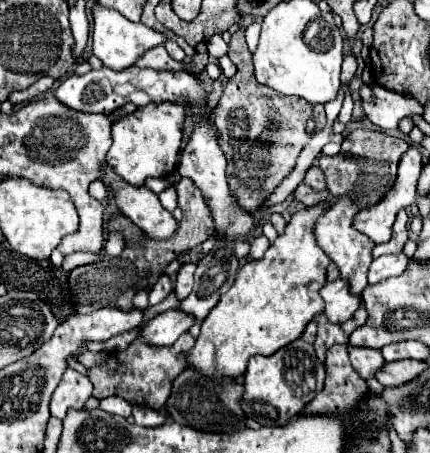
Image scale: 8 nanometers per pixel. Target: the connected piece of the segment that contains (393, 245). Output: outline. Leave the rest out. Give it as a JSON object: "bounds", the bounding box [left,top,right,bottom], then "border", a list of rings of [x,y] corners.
{"bounds":[373,210,409,258],"border":[[[399,210],[397,220],[393,224],[393,236],[391,236],[391,240],[385,242],[385,244],[375,246],[373,258],[379,258],[383,254],[397,254],[397,252],[401,252],[403,246],[405,246],[405,242],[407,242],[407,238],[409,238],[407,236],[407,212]]]}

